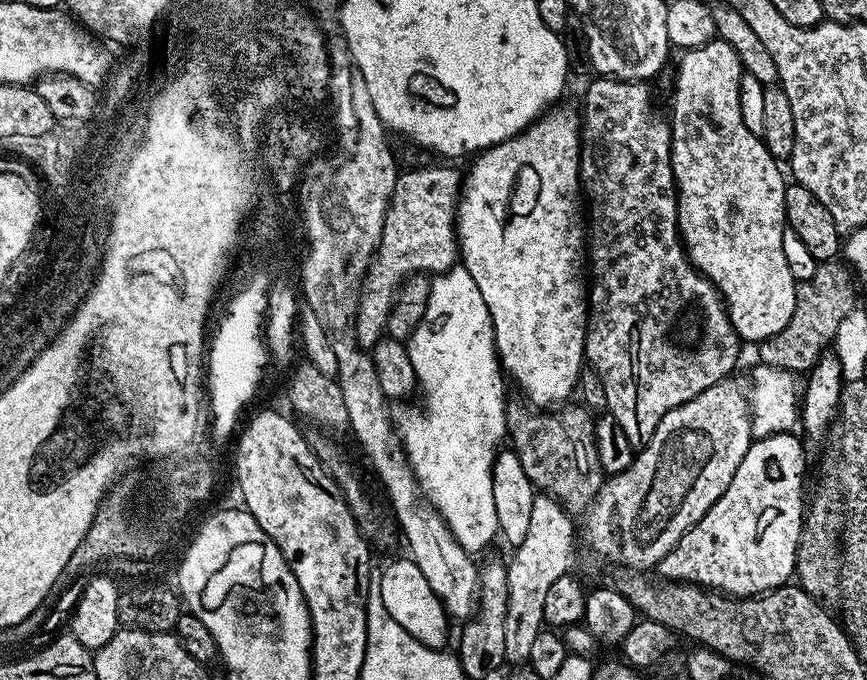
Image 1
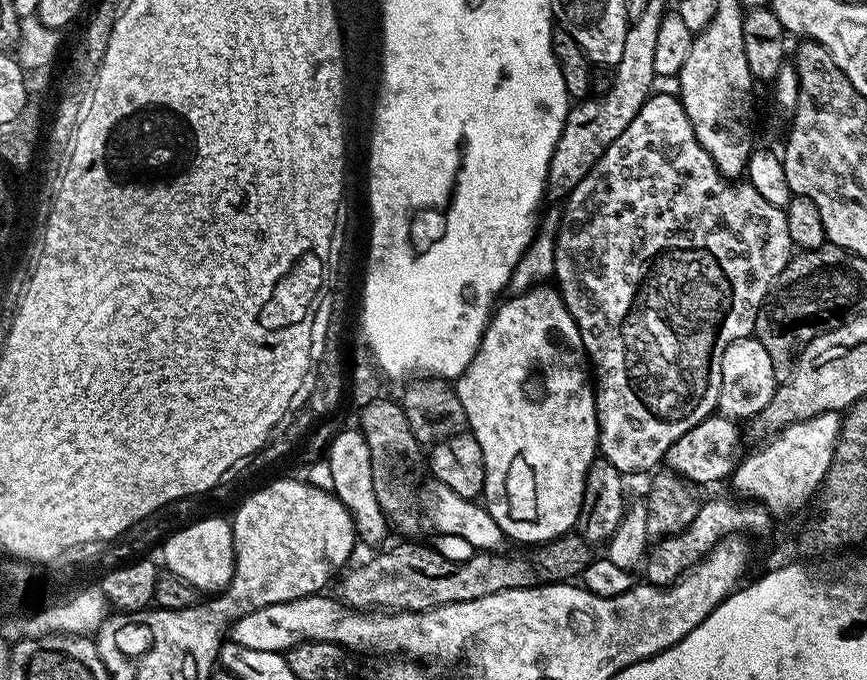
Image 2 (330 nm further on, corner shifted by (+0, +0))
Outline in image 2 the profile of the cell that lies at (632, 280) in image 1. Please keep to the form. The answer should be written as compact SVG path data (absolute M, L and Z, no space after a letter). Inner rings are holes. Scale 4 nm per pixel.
M655 93L648 97L642 110L638 110L634 122L630 122L630 126L626 126L626 130L622 130L622 134L614 138L602 158L594 162L590 174L586 174L586 178L582 178L582 182L578 182L578 186L574 186L574 190L563 201L561 224L555 243L554 284L564 299L566 310L570 310L582 334L584 351L594 369L596 421L600 427L599 455L609 460L622 473L651 473L657 467L655 464L667 457L675 440L682 438L686 430L698 426L707 416L717 411L716 403L722 386L722 354L726 346L730 346L730 342L755 333L760 304L768 295L771 284L776 281L777 274L794 255L784 208L766 202L749 182L733 182L729 177L723 176L714 158L710 158L710 154L706 154L706 150L698 142L690 126L690 118L679 99L670 93Z

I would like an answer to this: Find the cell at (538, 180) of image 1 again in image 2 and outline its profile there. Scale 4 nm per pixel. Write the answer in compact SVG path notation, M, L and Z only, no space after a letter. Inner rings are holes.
M535 286L531 287L523 296L508 296L493 311L492 318L488 321L488 329L484 331L480 349L474 354L470 366L462 369L460 375L454 380L458 402L462 402L462 410L466 410L468 428L478 442L478 446L482 446L482 458L486 470L482 503L494 518L494 522L498 522L498 526L504 531L504 535L509 541L517 540L520 544L532 544L531 546L548 544L551 540L558 539L559 536L569 535L575 529L586 474L590 470L592 461L597 459L600 439L600 427L596 421L596 394L590 383L590 361L584 351L582 334L570 314L570 310L566 310L564 299L560 296L559 291L552 286L546 287Z

